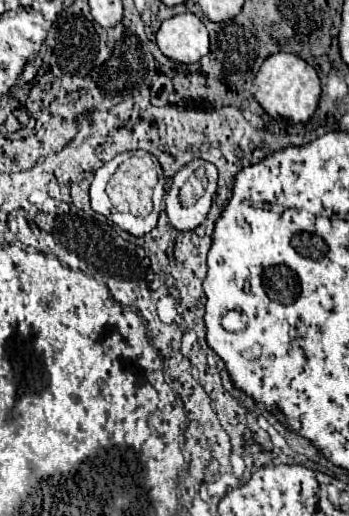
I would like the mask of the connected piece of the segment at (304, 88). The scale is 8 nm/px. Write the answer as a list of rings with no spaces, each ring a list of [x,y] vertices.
[[[278,52],[268,56],[260,70],[256,72],[256,92],[254,98],[260,102],[260,106],[272,116],[272,118],[286,118],[292,122],[306,122],[316,106],[318,106],[318,98],[320,98],[320,78],[316,74],[316,70],[304,62],[300,56],[290,54],[290,52]]]

